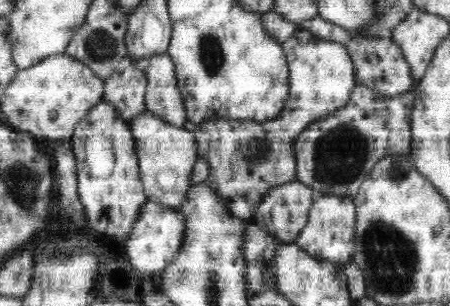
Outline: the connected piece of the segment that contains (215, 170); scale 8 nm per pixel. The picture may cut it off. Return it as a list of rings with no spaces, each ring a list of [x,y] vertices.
[[[298,29],[282,44],[289,67],[289,95],[284,109],[271,121],[252,123],[251,120],[237,120],[213,116],[195,129],[197,153],[209,163],[208,185],[218,195],[233,217],[251,219],[267,191],[279,184],[296,181],[295,147],[299,135],[312,123],[343,107],[351,97],[351,91],[358,83],[354,64],[347,48],[336,42],[321,40],[311,31]]]

